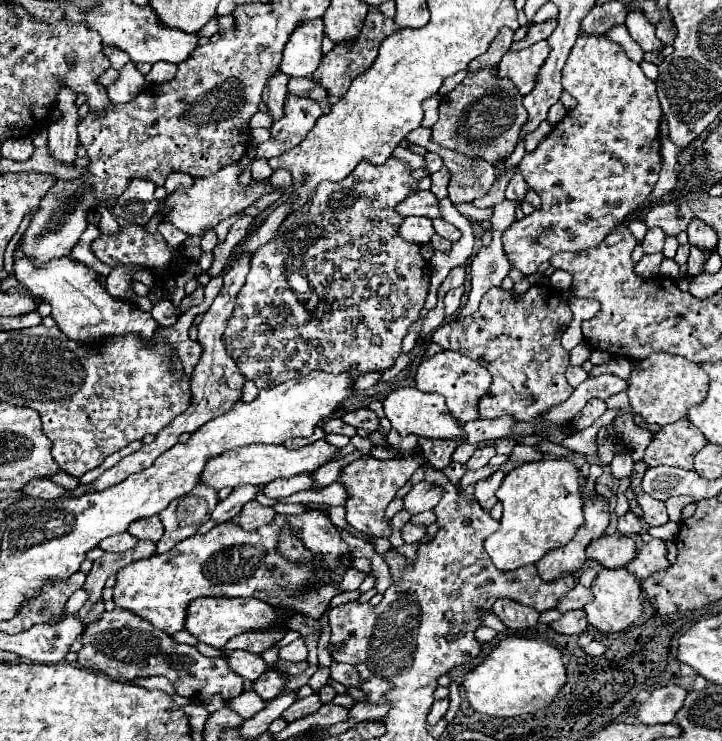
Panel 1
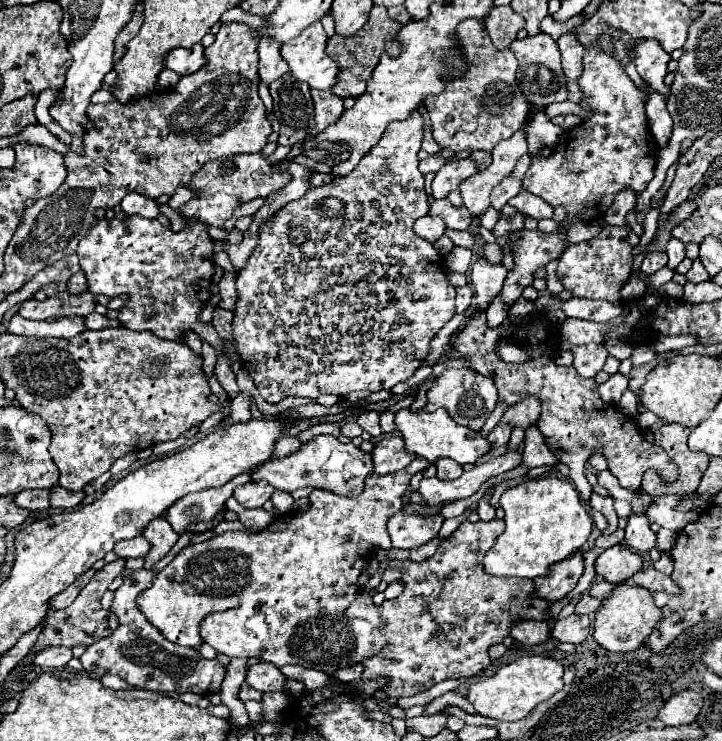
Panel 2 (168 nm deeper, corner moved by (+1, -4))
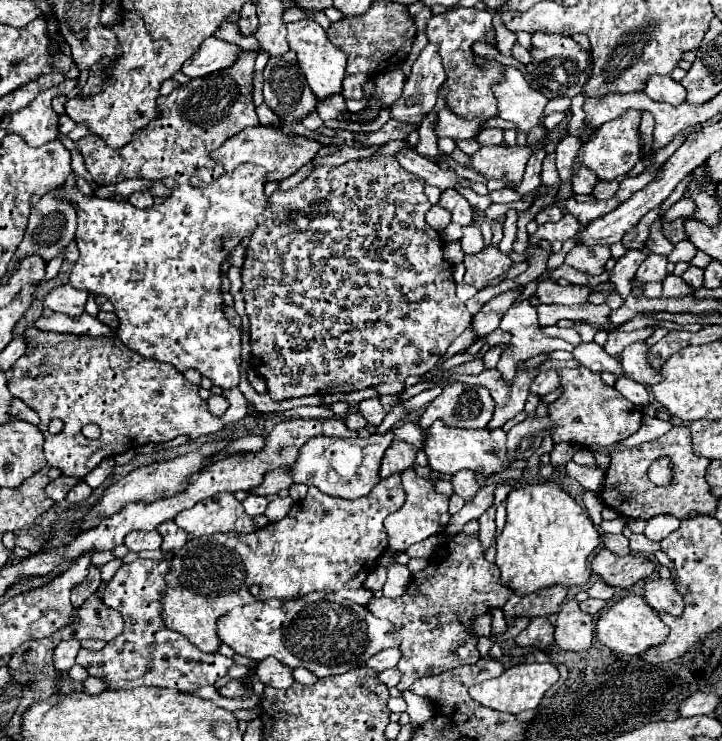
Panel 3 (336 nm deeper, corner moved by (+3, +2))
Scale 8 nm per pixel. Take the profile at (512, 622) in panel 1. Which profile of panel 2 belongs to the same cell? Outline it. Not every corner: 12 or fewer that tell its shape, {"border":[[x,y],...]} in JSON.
{"border":[[537,620],[515,624],[511,636],[527,646],[549,638],[549,624]]}

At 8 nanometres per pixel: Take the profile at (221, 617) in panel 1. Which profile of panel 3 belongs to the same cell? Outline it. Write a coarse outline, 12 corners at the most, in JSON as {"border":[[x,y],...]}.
{"border":[[313,592],[263,624],[251,604],[217,620],[221,642],[319,678],[401,644],[389,620]]}

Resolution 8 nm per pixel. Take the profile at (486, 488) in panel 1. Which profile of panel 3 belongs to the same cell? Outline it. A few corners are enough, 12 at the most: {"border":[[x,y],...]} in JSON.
{"border":[[495,506],[479,518],[479,538],[483,548],[493,542]]}

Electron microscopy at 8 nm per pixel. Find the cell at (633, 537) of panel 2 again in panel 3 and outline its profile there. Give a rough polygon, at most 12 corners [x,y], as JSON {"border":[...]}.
{"border":[[631,534],[633,554],[649,556],[659,550],[659,542],[645,534]]}

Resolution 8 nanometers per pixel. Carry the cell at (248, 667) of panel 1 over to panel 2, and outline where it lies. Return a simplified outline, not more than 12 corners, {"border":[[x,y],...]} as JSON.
{"border":[[259,662],[247,670],[247,684],[259,692],[281,692],[285,676]]}

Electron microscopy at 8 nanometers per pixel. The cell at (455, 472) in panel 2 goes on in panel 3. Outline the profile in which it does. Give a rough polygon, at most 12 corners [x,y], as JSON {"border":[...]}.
{"border":[[471,470],[453,474],[455,494],[471,500],[479,490]]}

